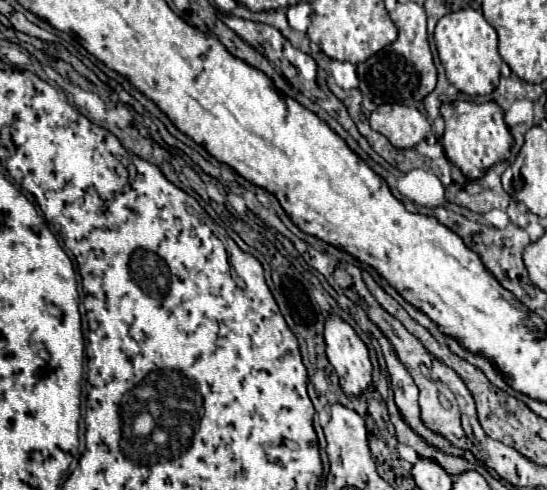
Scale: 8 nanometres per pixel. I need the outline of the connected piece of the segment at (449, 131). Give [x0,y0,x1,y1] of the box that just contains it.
[440,101,512,179]

